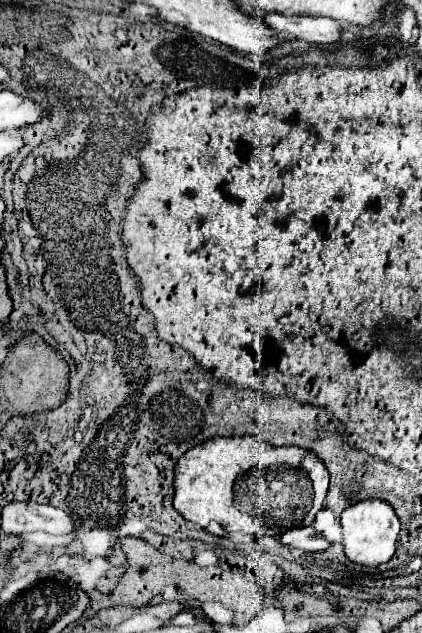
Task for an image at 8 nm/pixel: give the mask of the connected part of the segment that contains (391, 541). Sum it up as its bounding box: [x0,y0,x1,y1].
[341,498,399,566]

